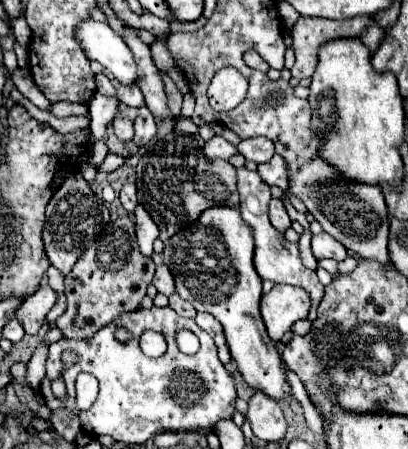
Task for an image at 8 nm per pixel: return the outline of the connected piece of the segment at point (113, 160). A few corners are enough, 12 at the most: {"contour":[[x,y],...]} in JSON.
{"contour":[[109,152],[100,166],[98,180],[124,163],[122,156]]}

